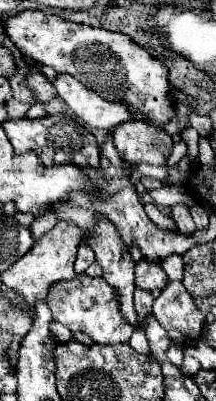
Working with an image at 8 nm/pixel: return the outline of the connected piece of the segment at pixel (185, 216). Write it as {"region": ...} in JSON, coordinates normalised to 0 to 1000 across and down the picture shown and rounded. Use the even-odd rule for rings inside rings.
{"region":[[[810,509],[801,514],[801,549],[819,554],[819,569],[838,584],[894,584],[912,574],[884,534],[875,534],[875,519],[856,509]]]}

